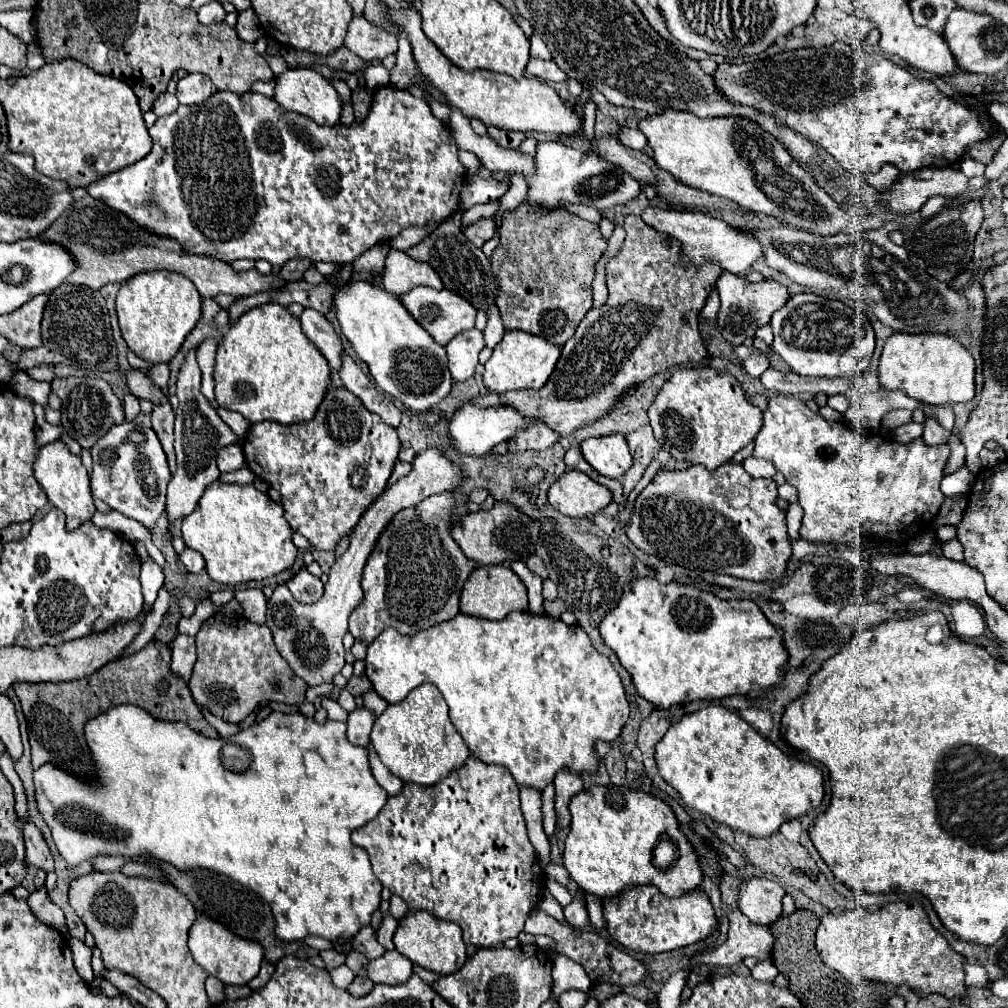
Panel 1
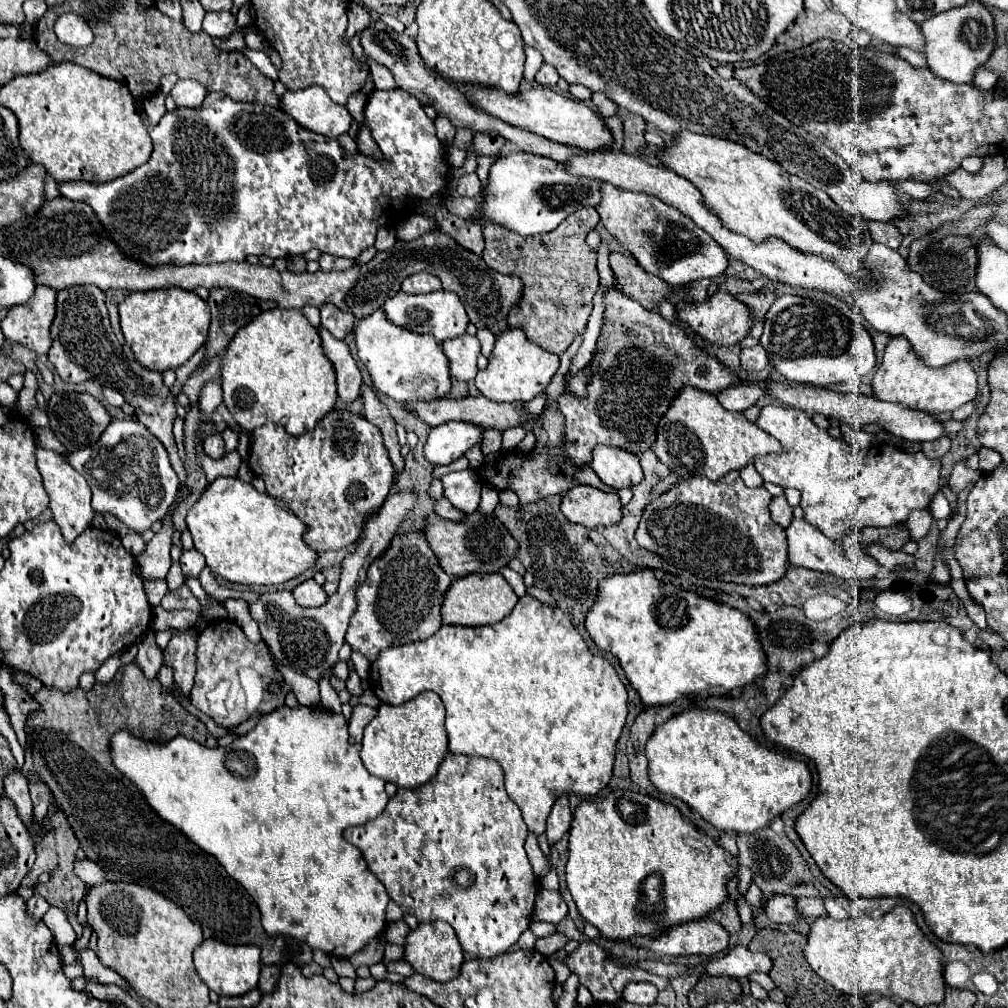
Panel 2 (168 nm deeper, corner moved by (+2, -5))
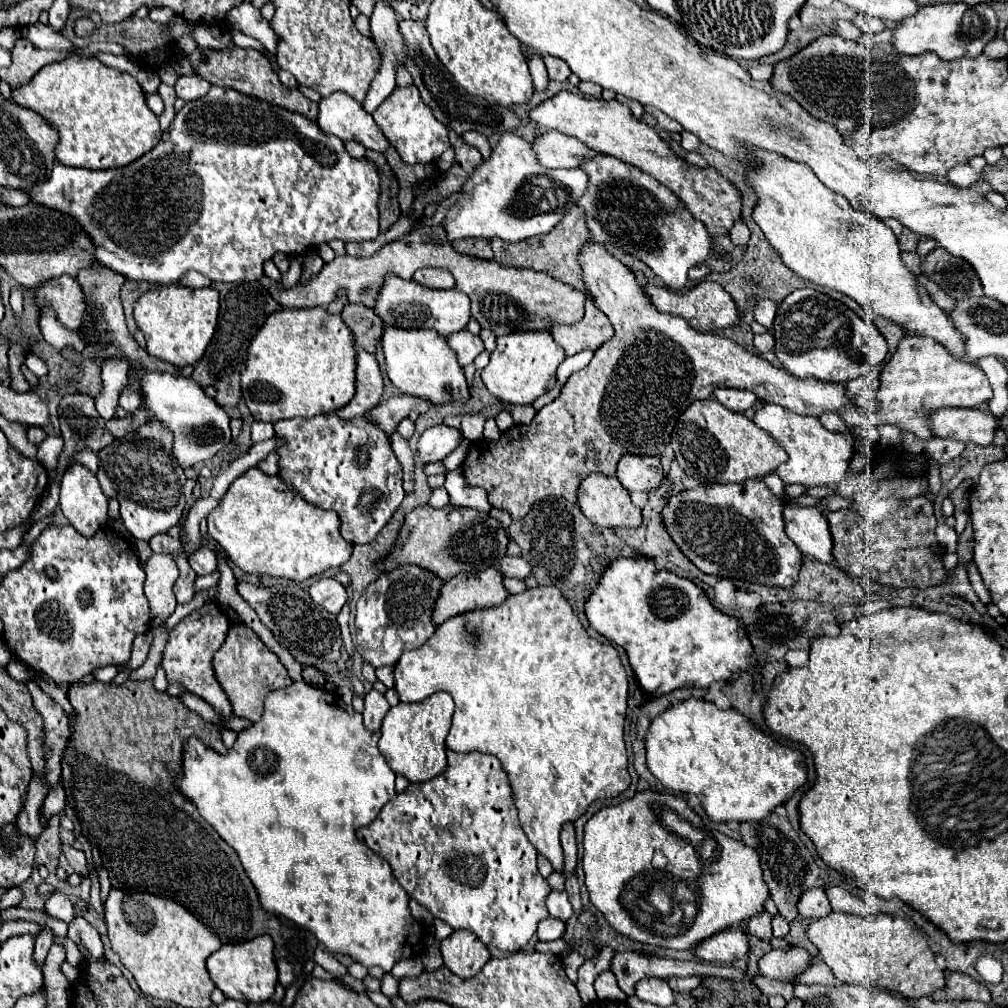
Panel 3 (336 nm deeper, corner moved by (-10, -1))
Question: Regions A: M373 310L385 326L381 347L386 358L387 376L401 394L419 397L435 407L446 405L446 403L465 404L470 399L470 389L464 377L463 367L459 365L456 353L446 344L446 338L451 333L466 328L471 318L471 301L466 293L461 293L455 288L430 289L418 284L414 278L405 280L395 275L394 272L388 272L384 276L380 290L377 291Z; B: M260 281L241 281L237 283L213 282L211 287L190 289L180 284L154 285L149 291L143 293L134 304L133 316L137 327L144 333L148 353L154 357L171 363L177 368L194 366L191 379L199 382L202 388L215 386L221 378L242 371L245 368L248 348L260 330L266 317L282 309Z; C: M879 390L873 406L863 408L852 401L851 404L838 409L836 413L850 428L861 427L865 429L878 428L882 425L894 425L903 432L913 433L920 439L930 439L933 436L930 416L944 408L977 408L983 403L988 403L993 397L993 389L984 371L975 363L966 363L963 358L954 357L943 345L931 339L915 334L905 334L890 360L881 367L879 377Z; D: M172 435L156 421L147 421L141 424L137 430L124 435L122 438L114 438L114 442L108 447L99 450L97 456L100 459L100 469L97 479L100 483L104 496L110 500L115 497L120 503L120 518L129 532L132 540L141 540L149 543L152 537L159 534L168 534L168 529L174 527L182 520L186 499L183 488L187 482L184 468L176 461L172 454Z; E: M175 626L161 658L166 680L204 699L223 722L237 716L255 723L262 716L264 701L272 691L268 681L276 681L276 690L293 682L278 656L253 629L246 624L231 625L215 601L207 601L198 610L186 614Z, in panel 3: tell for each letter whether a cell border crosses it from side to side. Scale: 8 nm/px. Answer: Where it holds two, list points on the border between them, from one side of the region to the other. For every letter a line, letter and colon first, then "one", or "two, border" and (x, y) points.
A: two, border (385, 326), (433, 328), (445, 338)
B: two, border (211, 285), (218, 293), (219, 299), (217, 323), (203, 355), (192, 365)
C: one
D: one
E: two, border (231, 625), (223, 642), (213, 654), (212, 667), (234, 715)

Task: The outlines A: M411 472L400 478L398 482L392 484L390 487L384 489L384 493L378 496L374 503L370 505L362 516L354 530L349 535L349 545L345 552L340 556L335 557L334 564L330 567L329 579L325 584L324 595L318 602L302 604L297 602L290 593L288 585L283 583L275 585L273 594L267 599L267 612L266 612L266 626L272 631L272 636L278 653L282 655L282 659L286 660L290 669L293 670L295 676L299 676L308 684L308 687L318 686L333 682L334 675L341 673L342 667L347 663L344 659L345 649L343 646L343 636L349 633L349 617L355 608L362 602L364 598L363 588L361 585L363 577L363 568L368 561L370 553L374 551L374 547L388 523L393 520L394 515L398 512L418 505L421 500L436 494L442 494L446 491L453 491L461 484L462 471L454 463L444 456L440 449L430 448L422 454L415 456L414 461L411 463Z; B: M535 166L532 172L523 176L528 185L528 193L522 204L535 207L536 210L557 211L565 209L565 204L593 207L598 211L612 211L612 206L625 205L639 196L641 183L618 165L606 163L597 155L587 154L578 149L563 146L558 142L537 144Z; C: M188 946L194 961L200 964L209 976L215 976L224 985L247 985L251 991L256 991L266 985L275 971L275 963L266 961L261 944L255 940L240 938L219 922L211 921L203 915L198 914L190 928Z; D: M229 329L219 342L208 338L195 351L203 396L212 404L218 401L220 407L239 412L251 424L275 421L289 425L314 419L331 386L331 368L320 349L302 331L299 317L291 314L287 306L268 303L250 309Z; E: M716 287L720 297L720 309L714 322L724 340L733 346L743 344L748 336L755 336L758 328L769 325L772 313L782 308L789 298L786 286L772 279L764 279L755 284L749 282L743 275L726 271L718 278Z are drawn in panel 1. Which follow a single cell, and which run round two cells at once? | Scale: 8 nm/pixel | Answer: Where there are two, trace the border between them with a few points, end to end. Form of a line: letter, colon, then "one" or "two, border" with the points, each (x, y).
A: one
B: one
C: two, border (265, 959), (257, 972), (247, 985)
D: two, border (218, 342), (212, 371), (214, 397), (217, 400)
E: one

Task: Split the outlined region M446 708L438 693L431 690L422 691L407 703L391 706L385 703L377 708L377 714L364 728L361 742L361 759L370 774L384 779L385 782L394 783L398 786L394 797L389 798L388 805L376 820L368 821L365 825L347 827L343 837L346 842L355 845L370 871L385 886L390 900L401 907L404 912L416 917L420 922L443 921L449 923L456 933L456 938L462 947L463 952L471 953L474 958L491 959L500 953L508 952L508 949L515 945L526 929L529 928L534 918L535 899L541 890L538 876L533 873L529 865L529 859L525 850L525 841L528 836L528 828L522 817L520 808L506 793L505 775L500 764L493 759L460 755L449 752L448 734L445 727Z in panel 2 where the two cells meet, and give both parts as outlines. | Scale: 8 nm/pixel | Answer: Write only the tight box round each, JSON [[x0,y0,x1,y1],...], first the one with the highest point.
[[361,691,448,789],[343,752,541,959]]

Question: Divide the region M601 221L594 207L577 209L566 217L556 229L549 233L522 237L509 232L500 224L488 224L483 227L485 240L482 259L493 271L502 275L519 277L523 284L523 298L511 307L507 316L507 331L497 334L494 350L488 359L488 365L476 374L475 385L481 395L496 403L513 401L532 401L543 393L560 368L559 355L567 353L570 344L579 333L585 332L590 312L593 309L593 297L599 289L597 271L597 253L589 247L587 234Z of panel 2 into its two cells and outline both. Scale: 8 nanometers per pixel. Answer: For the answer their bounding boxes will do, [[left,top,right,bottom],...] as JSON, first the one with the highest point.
[[482,207,601,356],[475,328,560,403]]

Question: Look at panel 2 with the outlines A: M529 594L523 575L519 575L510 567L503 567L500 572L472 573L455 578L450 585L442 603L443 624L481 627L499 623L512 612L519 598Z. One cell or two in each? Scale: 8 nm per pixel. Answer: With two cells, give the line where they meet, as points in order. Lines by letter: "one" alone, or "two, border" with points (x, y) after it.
A: two, border (500, 572), (508, 585), (518, 598)

